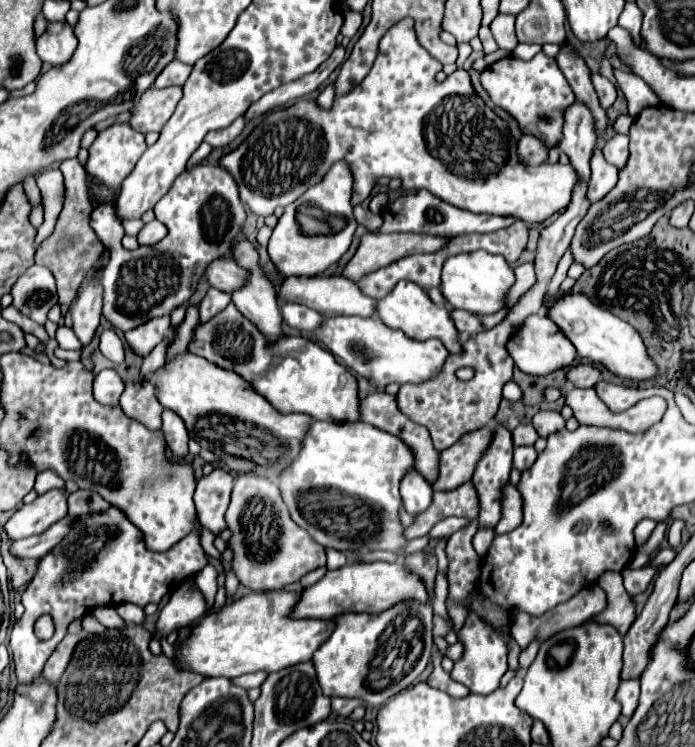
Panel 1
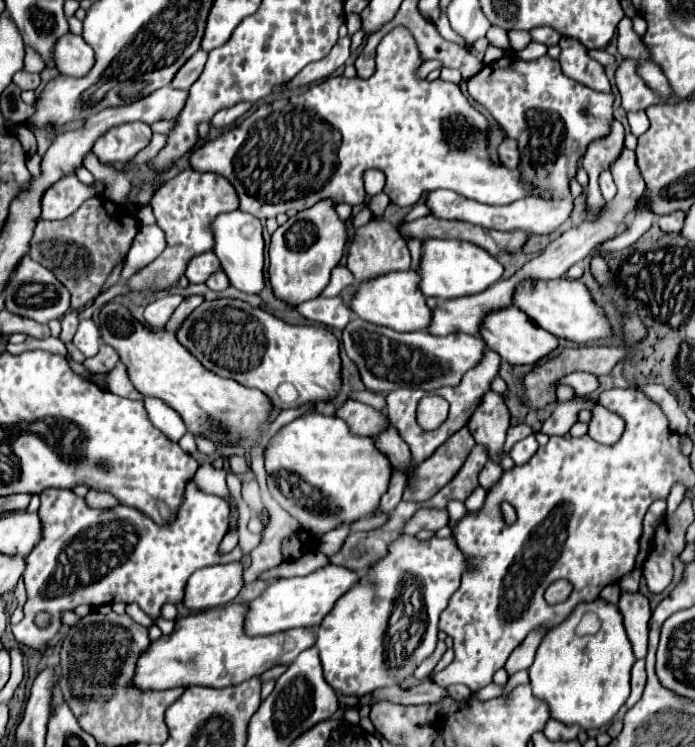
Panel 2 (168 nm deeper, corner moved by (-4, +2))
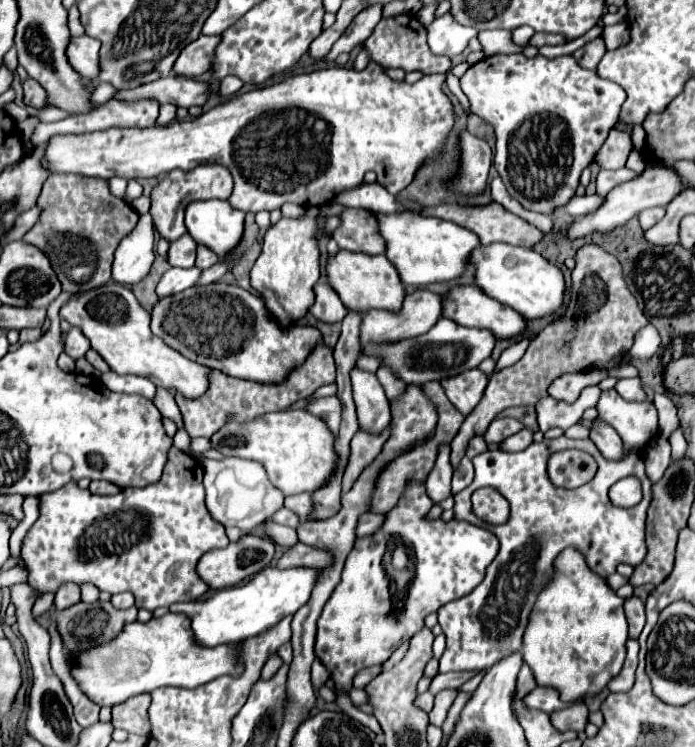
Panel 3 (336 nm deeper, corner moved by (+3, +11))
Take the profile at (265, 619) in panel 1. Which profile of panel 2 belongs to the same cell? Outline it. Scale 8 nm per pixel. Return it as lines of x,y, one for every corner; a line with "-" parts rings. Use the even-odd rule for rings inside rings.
229,604
179,618
171,634
163,634
161,638
153,640
147,650
143,650
139,662
135,664
131,686
137,690
167,690
179,686
237,686
239,682
263,674
275,664
293,662
303,650
315,644
315,632
311,628
249,638
243,632
245,612
245,604

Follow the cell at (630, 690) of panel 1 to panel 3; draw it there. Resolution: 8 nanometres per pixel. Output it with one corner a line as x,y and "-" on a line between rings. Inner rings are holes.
628,639
628,645
626,645
626,661
624,661
624,669
620,671
620,675
616,679
610,681
608,689
612,693
626,693
632,689
634,685
634,671
636,671
636,665
638,665
638,641
634,639

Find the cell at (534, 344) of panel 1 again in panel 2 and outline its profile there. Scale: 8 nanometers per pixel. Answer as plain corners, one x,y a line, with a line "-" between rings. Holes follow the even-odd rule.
509,306
509,308
497,308
485,314
481,326
479,326
481,338
485,340
485,346
489,346
493,352
497,352
505,362
513,366
533,366
537,360
543,356
551,354
557,348
557,338
549,334
547,330
535,326
519,308

